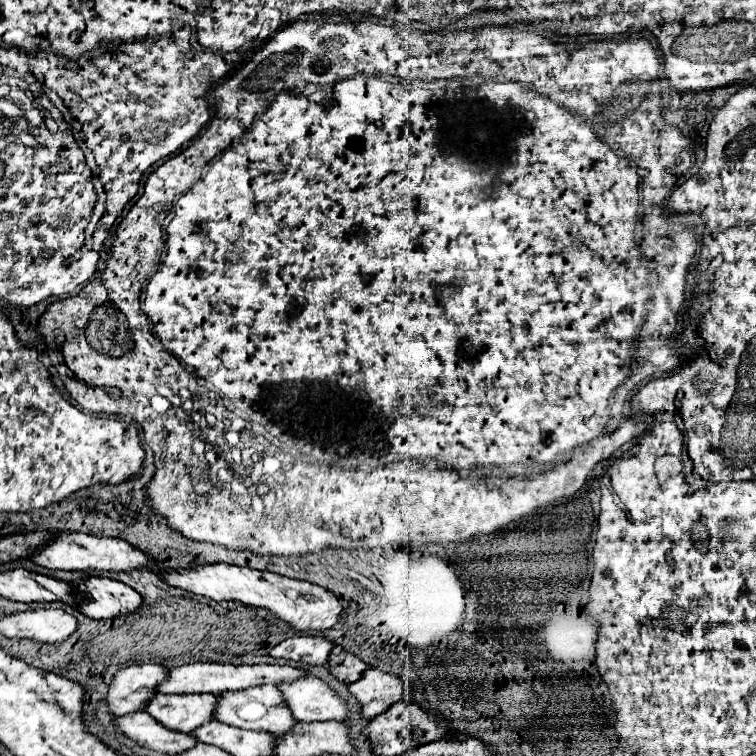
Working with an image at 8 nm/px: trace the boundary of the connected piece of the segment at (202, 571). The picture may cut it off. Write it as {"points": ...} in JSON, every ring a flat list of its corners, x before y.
{"points":[[212,564,200,566,192,570,166,570,164,580,170,586,180,586,188,592,202,594,212,600,236,600,250,606,260,606,274,612,278,618,288,622,298,632,310,630,326,630,338,624,342,614,340,600,326,588,304,582,304,580,290,580,272,572,260,572,254,568,240,568,232,564]]}

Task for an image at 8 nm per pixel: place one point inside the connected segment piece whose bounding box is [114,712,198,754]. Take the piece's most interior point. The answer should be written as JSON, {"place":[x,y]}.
{"place":[140,726]}

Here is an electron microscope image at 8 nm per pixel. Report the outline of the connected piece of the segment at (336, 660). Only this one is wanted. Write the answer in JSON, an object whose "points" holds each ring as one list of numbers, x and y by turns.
{"points":[[334,646,334,648,332,648,328,666,330,666,330,672,332,672,338,680,342,680,342,682,346,682,346,684,358,680,358,678,362,676,362,672,368,668,366,662,362,662,356,654,344,650,342,646]]}

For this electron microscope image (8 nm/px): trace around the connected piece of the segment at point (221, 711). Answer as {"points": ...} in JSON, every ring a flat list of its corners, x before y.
{"points":[[274,684,248,688,242,692,220,694,220,704,216,708,216,720,230,724,230,726,246,728,246,730,272,732,276,736,284,736,296,724,294,716,290,716,290,708,286,708,286,700,282,700,282,692,278,692,278,688,274,688]]}

